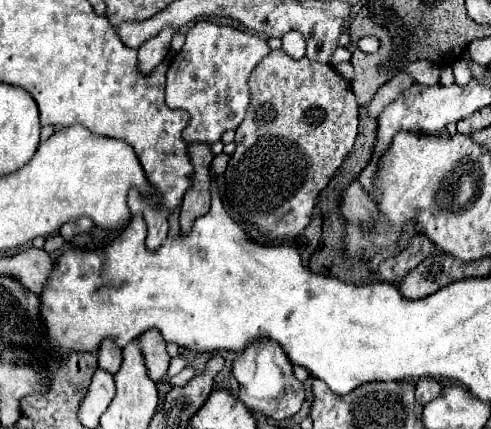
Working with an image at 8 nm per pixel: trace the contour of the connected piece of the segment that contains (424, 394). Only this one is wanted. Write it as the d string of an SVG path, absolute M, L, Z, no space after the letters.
M420 380L416 384L416 400L426 406L428 400L434 400L436 396L440 396L440 384L436 380Z

